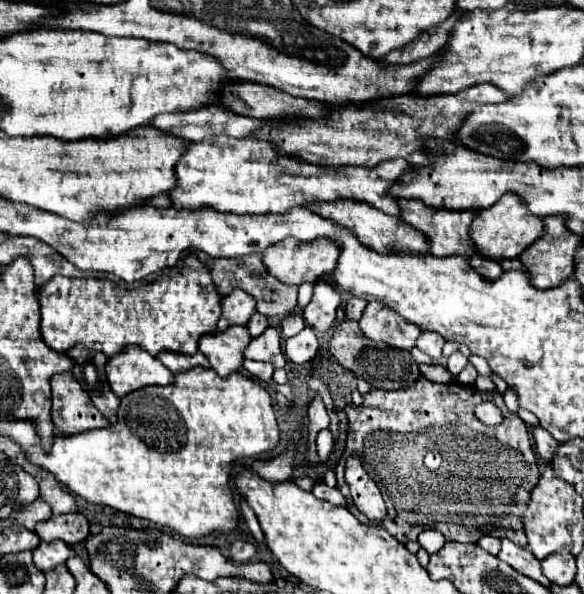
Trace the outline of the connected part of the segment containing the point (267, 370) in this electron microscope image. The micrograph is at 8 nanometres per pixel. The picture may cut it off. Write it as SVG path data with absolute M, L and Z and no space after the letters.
M245 360L245 362L243 362L243 368L245 368L251 376L255 376L257 380L261 380L261 382L269 382L271 376L273 376L273 366L267 364L267 362Z

